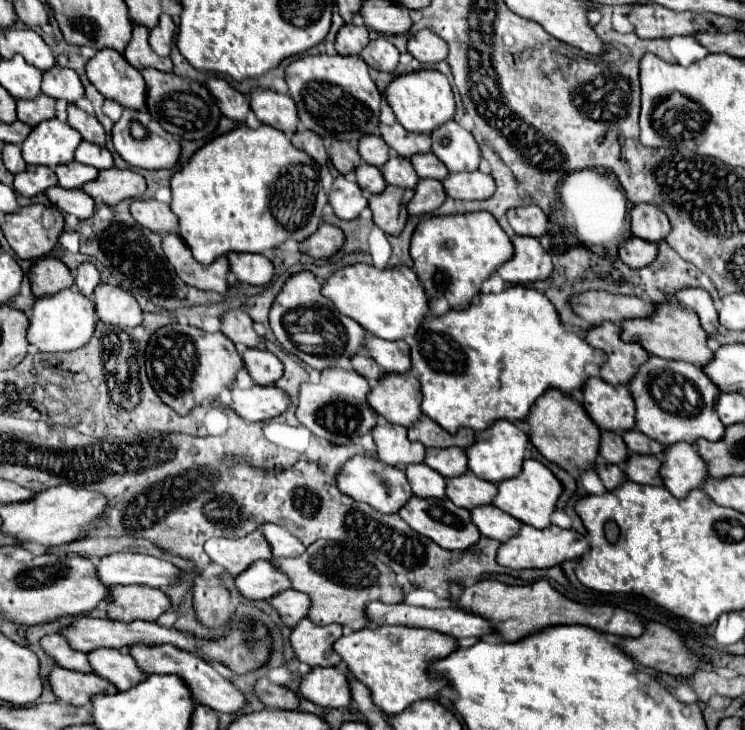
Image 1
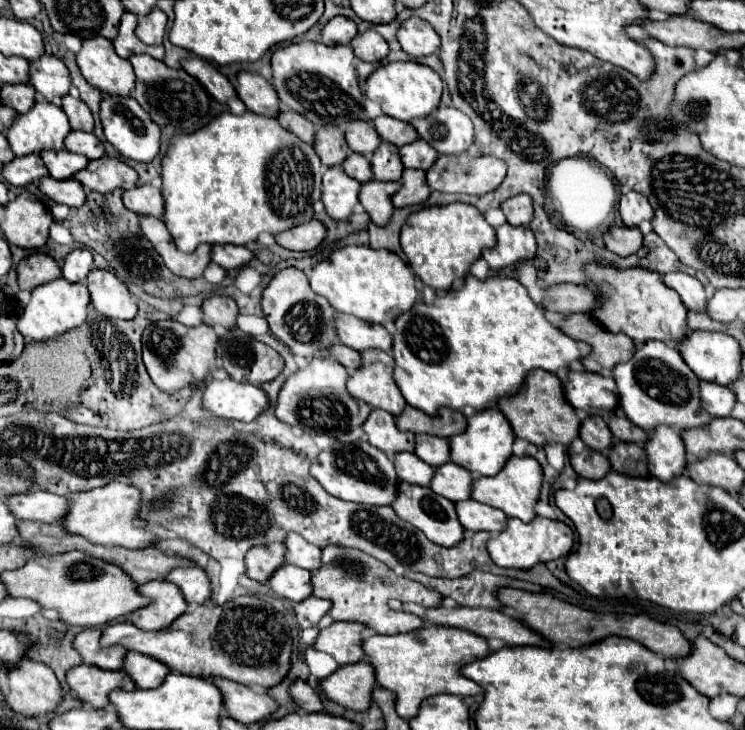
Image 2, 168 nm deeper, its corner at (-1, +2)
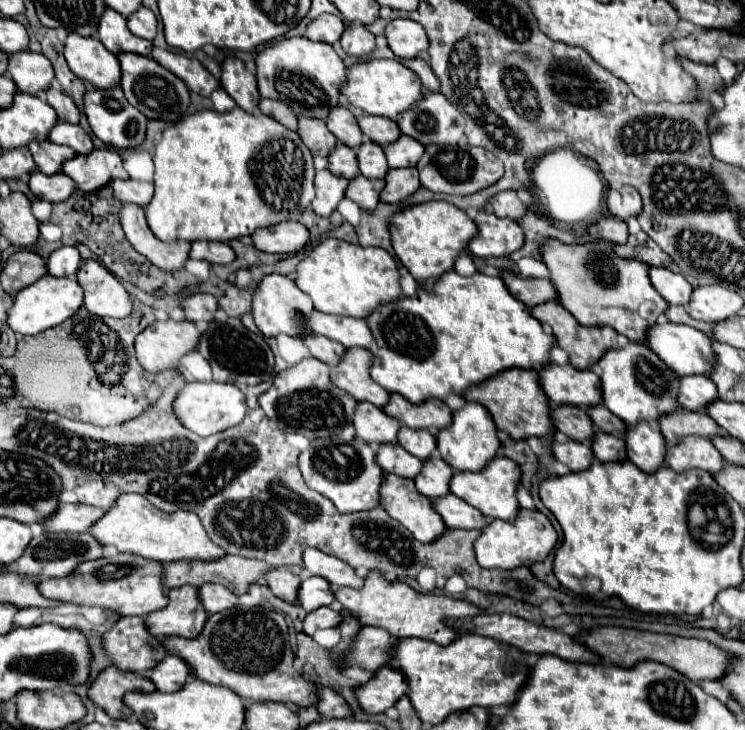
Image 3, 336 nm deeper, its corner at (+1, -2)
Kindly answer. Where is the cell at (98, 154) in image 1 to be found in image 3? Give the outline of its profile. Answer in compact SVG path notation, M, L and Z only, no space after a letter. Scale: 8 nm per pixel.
M58 122L54 130L50 130L50 140L54 144L70 146L76 154L90 154L92 152L92 138L78 126L78 124L66 124Z

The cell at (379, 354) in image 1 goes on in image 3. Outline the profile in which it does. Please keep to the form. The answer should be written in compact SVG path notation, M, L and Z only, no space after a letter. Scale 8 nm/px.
M314 310L310 314L310 330L314 334L328 336L340 342L344 348L372 348L374 338L370 328L362 318L346 318L346 316L330 316Z

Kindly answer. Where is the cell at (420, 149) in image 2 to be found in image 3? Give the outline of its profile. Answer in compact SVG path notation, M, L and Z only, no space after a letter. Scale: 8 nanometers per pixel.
M400 136L398 142L392 142L390 146L384 148L386 160L390 168L404 168L404 166L416 166L418 160L424 154L424 146L410 138L410 136Z

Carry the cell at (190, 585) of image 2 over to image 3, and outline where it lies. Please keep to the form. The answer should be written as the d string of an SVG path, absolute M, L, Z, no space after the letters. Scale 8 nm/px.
M204 584L202 588L198 588L198 592L200 592L200 600L204 608L210 614L228 610L230 606L238 606L238 596L220 584Z

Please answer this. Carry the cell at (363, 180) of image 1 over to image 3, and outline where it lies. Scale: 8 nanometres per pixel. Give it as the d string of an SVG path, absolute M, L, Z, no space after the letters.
M340 142L336 144L336 148L330 152L328 156L328 170L336 176L342 176L346 180L352 180L354 176L358 176L358 160L356 160L356 152L350 146L342 146Z

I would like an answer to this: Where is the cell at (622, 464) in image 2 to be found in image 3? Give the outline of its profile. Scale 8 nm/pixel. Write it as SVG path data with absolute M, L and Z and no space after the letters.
M598 430L594 434L594 442L590 444L590 448L600 462L622 462L622 460L626 460L626 446L624 446L624 440L620 436L602 434Z

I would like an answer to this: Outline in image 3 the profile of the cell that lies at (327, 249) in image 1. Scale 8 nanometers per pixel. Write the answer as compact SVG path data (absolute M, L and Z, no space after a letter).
M280 222L270 230L256 230L252 242L262 252L294 254L308 242L308 230L298 222Z

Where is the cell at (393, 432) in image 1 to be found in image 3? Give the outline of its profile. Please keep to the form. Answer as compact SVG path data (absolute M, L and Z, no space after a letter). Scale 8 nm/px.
M358 402L352 418L356 426L358 438L366 440L374 448L384 442L396 442L396 434L400 428L400 422L384 414L380 408L370 406L368 402Z

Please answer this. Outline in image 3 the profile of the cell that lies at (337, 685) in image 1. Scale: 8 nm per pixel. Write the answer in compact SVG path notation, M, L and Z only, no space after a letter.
M392 666L380 668L370 682L356 688L358 702L368 714L386 712L404 694L406 694L406 678L402 678L402 672Z

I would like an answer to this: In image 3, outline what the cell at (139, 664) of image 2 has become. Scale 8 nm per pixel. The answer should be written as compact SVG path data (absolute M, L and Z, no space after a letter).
M168 654L154 670L148 672L148 676L160 692L178 692L182 690L182 684L186 684L194 674L190 674L190 666L186 666L182 658Z

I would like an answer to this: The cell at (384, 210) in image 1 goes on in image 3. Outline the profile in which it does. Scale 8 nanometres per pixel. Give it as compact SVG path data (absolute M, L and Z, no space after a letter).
M356 176L350 180L346 188L346 196L354 200L362 210L374 210L380 202L380 192L384 188L384 180L370 180Z

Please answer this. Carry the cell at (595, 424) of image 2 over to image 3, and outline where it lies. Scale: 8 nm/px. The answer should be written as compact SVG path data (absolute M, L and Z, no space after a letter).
M552 406L550 408L550 418L554 422L554 428L562 434L566 434L568 438L582 442L582 444L590 444L592 436L594 436L594 426L590 416L578 408L578 406Z

